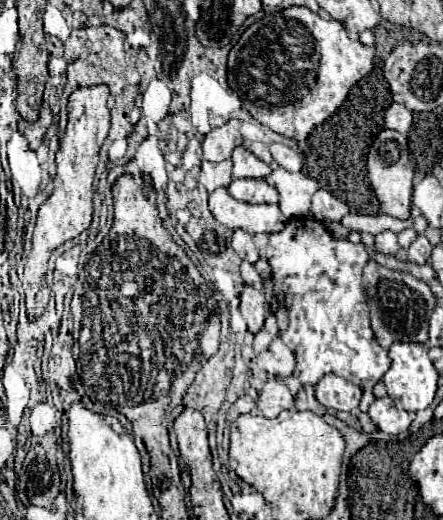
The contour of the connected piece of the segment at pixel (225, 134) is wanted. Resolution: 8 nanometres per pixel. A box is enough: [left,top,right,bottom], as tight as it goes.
[202,119,242,161]

